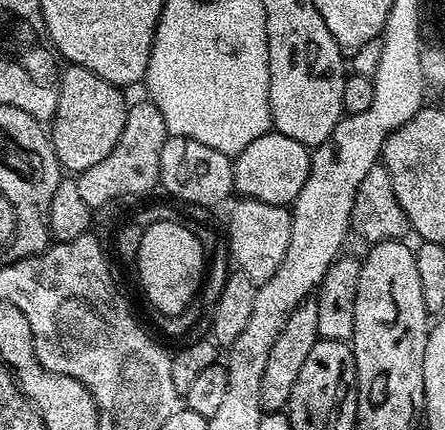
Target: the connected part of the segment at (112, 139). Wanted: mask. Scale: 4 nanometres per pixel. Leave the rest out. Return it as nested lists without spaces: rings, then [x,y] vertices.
[[[70,64],[62,67],[59,75],[59,99],[57,112],[49,123],[51,146],[60,167],[67,172],[82,172],[101,164],[109,152],[121,140],[127,119],[128,99],[123,99],[124,91],[101,80],[97,72]]]

